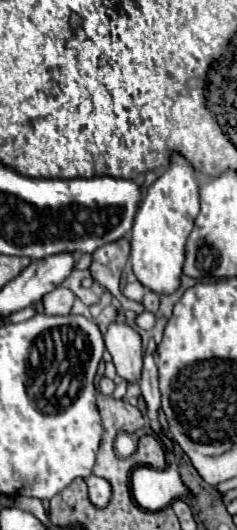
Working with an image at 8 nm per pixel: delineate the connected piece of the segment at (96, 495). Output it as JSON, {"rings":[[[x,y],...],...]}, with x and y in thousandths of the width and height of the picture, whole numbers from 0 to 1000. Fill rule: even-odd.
{"rings":[[[380,896],[371,904],[363,904],[363,911],[371,911],[371,926],[380,926],[380,942],[397,945],[397,953],[414,953],[414,957],[430,957],[430,953],[447,953],[468,938],[468,919],[460,911],[447,911],[439,904],[414,904],[414,900],[397,900],[397,896]]]}

